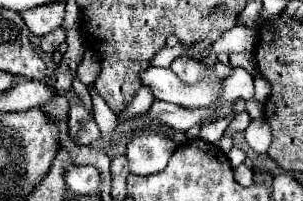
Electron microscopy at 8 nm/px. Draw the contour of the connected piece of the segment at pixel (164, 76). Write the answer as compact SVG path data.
M149 67L141 71L141 83L151 89L155 99L169 101L181 107L209 107L221 95L221 81L201 81L187 85L173 75L171 69Z

